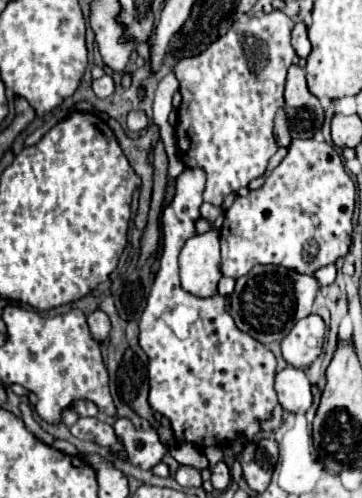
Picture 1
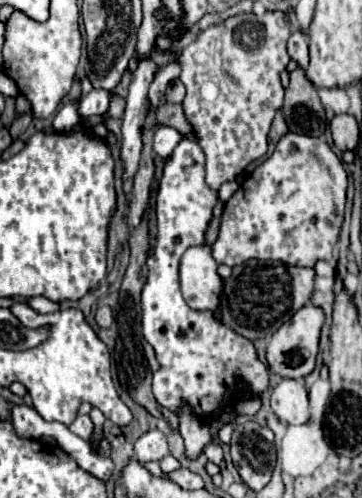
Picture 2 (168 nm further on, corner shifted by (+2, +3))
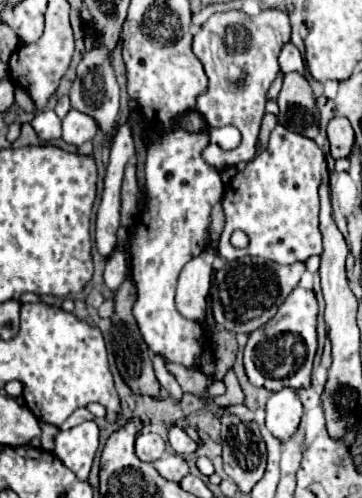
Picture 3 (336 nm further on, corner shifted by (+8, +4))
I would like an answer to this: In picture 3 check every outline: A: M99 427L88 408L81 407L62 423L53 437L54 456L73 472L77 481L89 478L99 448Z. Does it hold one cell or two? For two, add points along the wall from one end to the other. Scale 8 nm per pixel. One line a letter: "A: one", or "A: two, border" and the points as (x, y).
A: two, border (94, 420), (86, 420), (73, 427), (59, 429)

